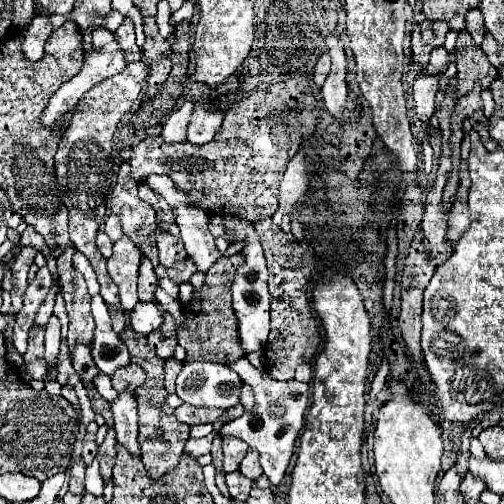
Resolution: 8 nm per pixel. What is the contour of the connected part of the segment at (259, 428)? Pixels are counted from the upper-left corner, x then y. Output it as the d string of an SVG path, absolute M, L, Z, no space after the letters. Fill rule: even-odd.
M245 357L233 361L233 363L225 363L227 367L231 367L235 373L239 373L243 383L249 383L255 391L255 407L251 409L253 413L243 413L239 419L227 423L221 429L221 437L225 435L233 435L243 439L247 445L251 445L253 449L259 451L261 455L261 467L263 473L267 475L271 485L279 485L287 465L291 461L293 449L295 449L295 439L299 437L299 431L305 425L305 411L309 405L309 387L305 383L299 383L295 379L291 381L275 381L267 371L255 369Z

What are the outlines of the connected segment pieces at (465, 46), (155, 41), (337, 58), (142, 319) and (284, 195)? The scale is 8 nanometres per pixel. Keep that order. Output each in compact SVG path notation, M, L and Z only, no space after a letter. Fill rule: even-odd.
M465 29L457 31L455 63L457 63L457 81L459 81L457 95L469 93L475 81L479 81L483 89L489 89L491 81L497 77L497 69L489 63L481 47L471 41L471 35Z
M153 17L143 19L143 29L145 29L147 41L143 45L143 57L141 59L149 67L147 97L145 99L153 99L171 71L171 59L169 59L171 57L171 43L159 35Z
M331 34L331 37L327 38L327 52L331 57L331 71L325 79L325 85L321 87L325 107L335 119L339 119L339 115L343 113L343 105L347 99L346 55L343 48L338 47L338 41L335 34Z
M139 301L135 305L135 309L129 313L131 329L141 335L149 335L153 329L159 329L161 321L163 321L163 317L161 317L161 311L157 309L155 303Z
M297 153L283 175L283 181L279 183L279 207L273 215L273 223L279 225L281 217L291 211L291 207L305 195L309 185L309 175L305 171L305 157L303 153Z

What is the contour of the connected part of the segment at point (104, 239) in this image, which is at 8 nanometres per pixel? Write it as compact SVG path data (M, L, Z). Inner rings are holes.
M99 231L99 235L97 235L97 249L101 251L101 255L105 257L105 259L109 259L111 257L111 249L113 249L113 243L111 243L111 239L107 237L107 233L103 233L103 231Z

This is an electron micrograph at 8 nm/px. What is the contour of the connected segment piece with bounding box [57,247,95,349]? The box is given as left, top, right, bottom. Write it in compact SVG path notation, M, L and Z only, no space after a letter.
M67 247L63 255L57 257L57 273L61 281L61 293L67 305L69 315L69 347L73 349L79 343L91 345L95 323L91 317L91 295L87 291L83 275L73 269L71 257L75 253L75 247Z

